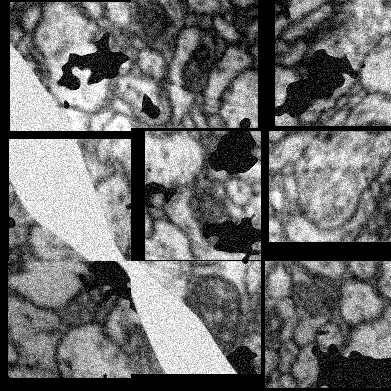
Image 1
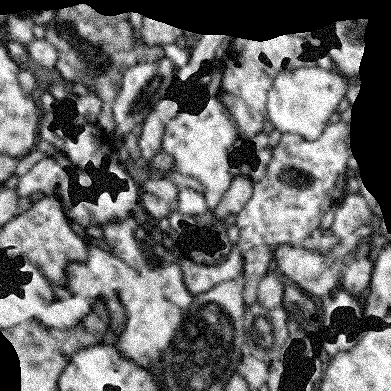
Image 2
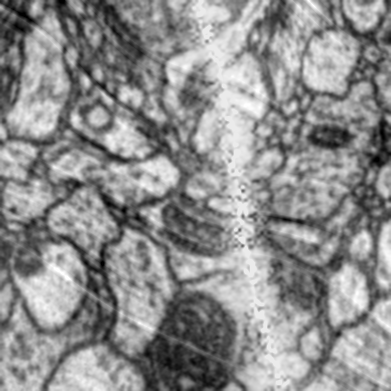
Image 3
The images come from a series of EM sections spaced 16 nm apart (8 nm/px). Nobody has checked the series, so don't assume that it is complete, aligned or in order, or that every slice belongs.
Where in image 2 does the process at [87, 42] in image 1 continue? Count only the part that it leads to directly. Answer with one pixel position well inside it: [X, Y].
[10, 112]

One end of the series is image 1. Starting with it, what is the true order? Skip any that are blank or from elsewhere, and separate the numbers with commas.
1, 2, 3

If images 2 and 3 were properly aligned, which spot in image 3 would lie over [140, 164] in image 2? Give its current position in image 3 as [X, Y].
[192, 158]

